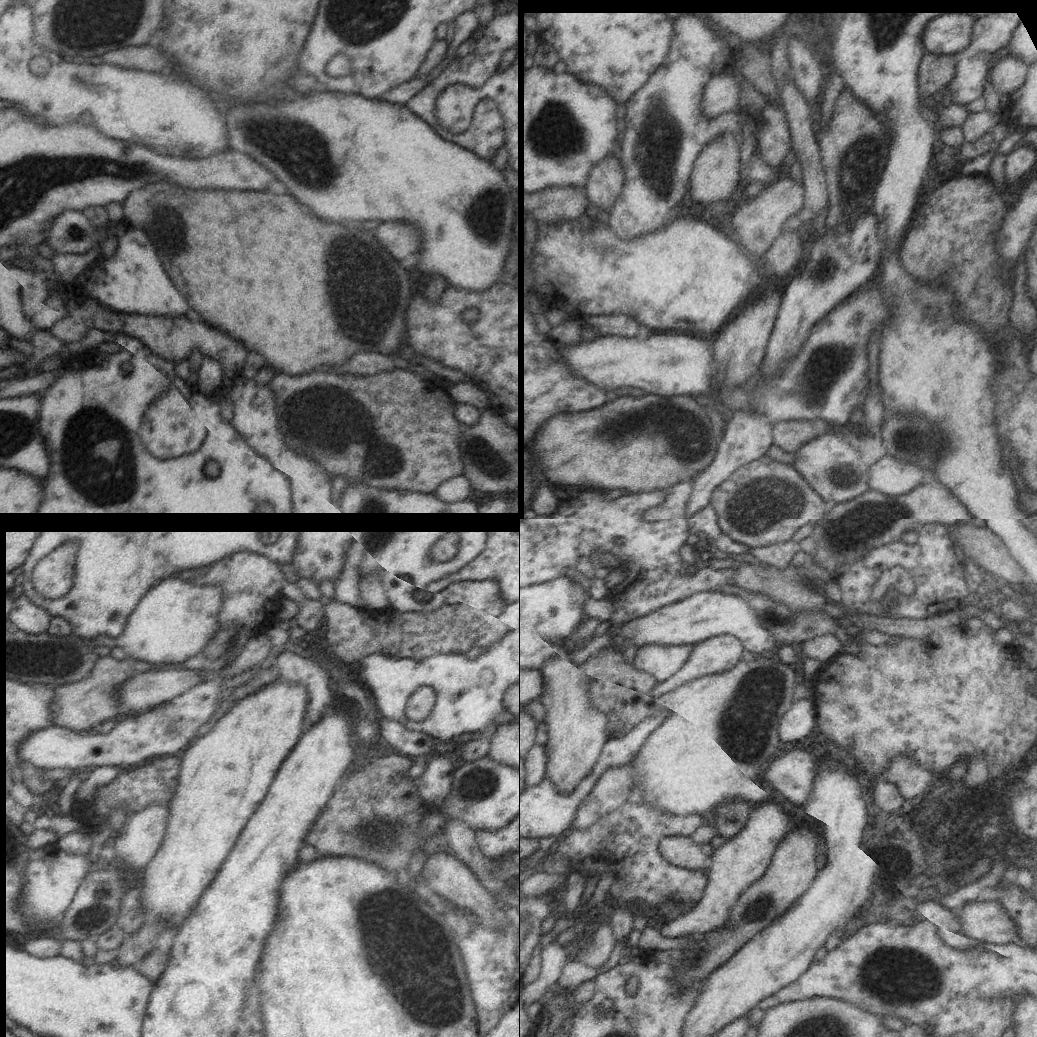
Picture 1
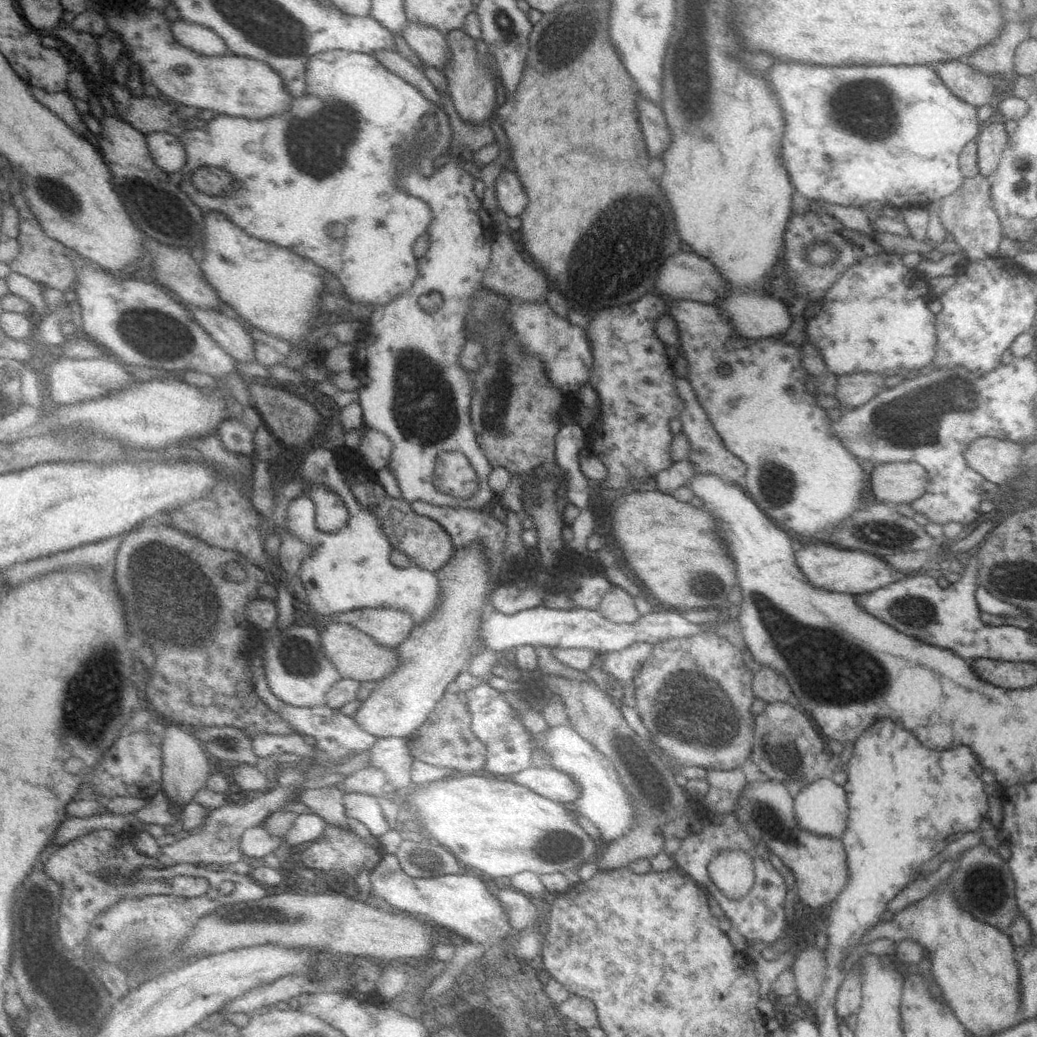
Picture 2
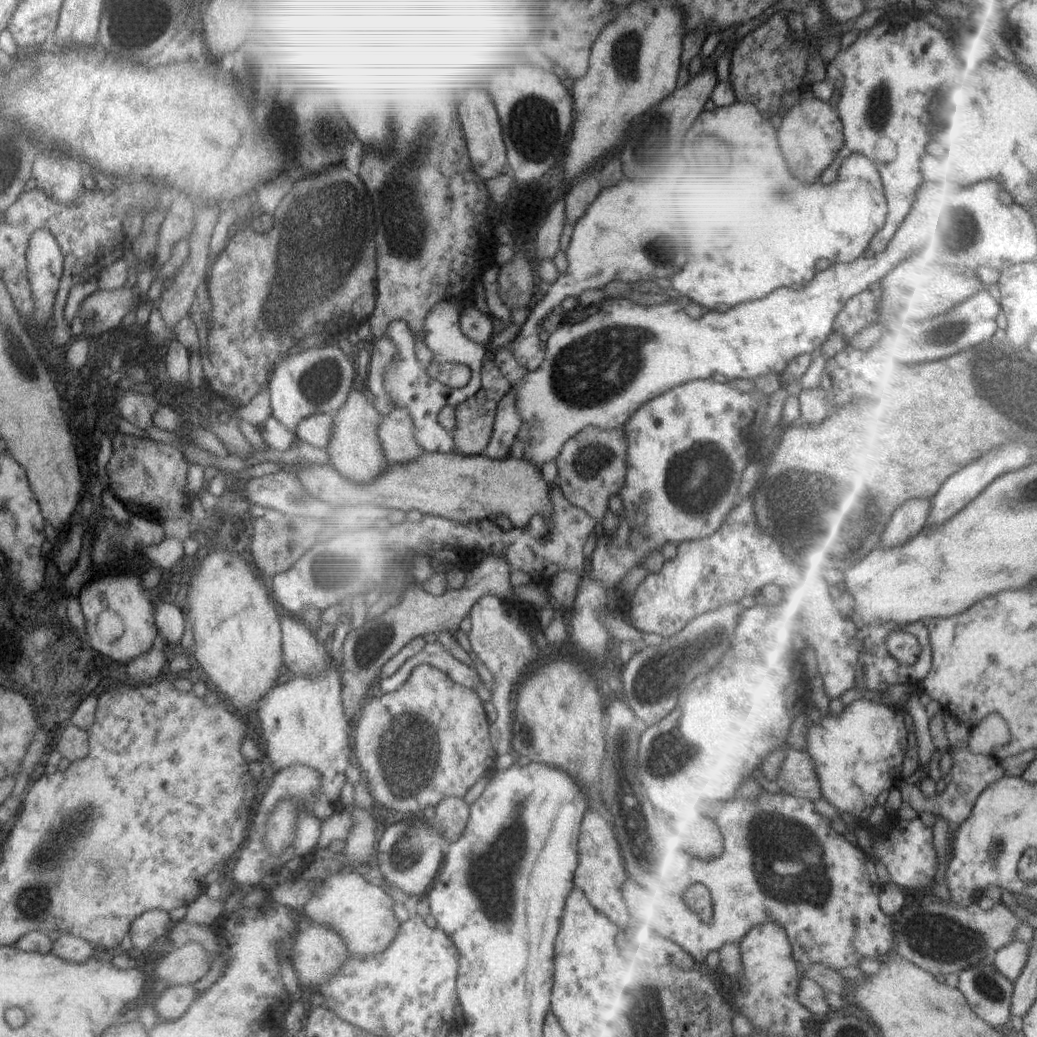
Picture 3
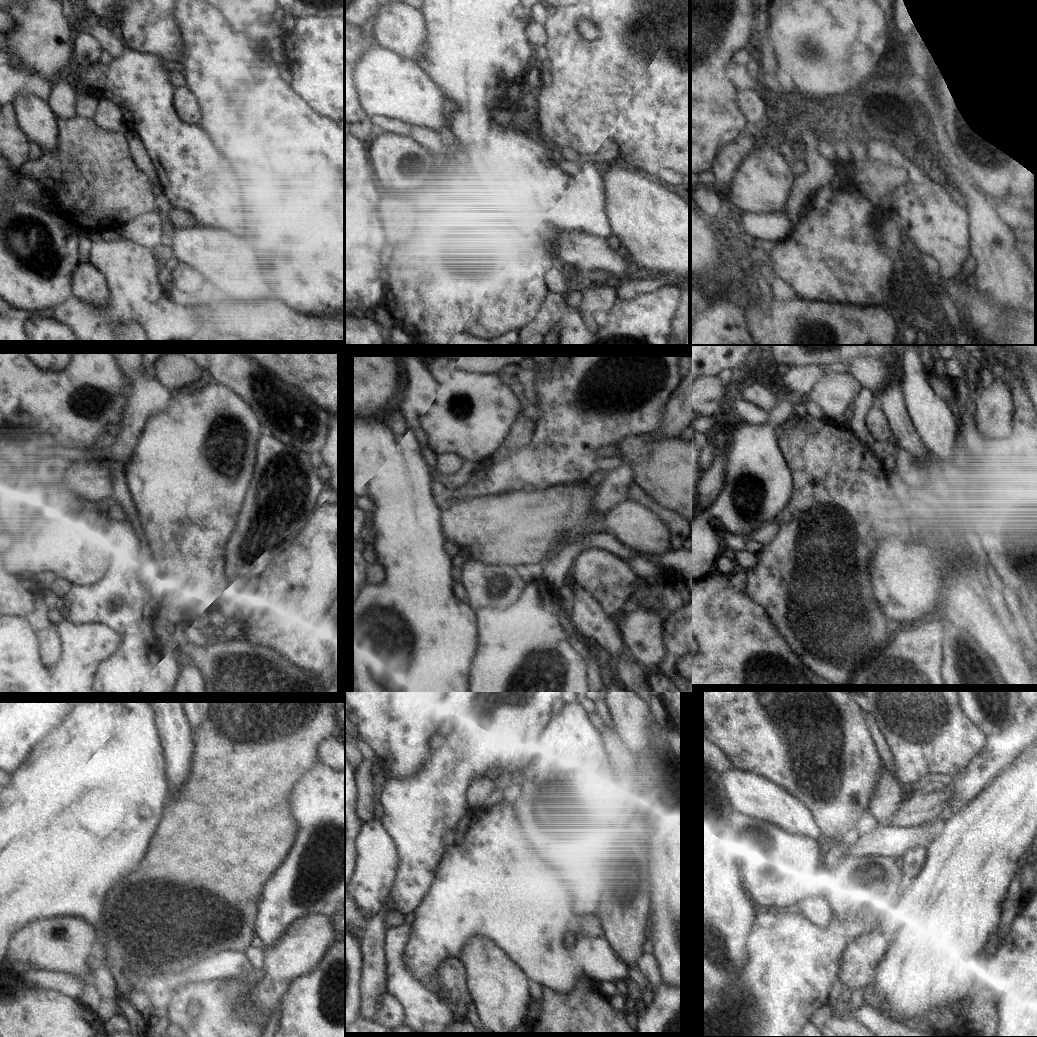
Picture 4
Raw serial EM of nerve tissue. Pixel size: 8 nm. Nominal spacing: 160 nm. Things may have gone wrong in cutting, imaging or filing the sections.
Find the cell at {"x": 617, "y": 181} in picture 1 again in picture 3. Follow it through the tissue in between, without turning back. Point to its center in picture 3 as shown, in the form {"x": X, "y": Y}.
{"x": 798, "y": 776}

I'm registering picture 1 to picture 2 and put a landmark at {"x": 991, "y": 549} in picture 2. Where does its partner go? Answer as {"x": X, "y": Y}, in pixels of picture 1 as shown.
{"x": 832, "y": 150}

